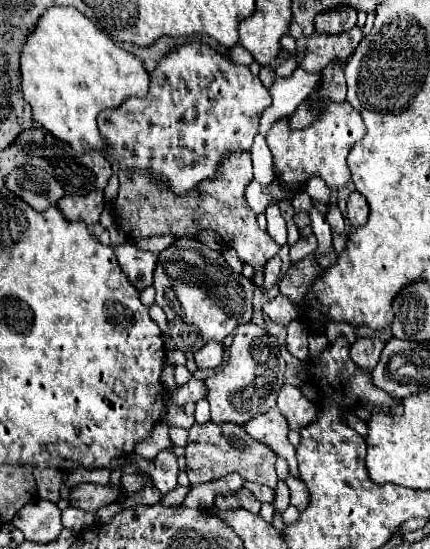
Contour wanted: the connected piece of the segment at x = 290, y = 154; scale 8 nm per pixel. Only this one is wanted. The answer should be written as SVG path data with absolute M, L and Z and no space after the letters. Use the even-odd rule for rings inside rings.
M321 82L315 92L305 100L305 104L313 104L317 108L317 118L301 130L291 130L289 116L277 120L267 132L265 140L269 150L273 152L273 168L275 180L287 188L289 192L303 192L311 178L321 178L329 190L341 190L351 182L351 172L347 166L347 154L355 142L365 136L365 126L353 106L347 102L333 102L321 98Z

